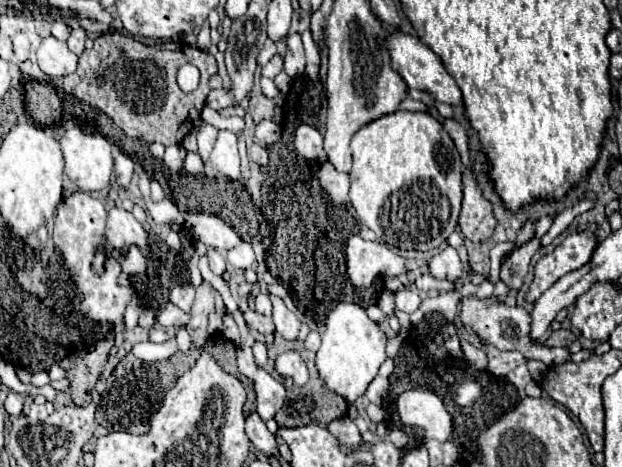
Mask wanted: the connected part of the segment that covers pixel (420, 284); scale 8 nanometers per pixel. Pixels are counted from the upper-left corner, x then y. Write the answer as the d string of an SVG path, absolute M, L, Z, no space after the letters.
M429 274L422 275L415 281L416 286L422 290L436 289L436 287L443 287L443 289L449 291L454 289L454 284L446 280L437 280Z

